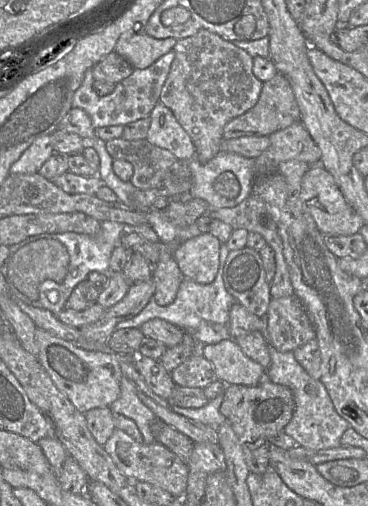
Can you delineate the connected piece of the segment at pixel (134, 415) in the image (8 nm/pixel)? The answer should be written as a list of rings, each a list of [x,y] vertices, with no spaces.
[[[123,375],[120,379],[119,397],[109,407],[114,414],[124,415],[136,423],[144,443],[156,441],[151,425],[157,418],[140,400],[135,385],[126,376]]]

